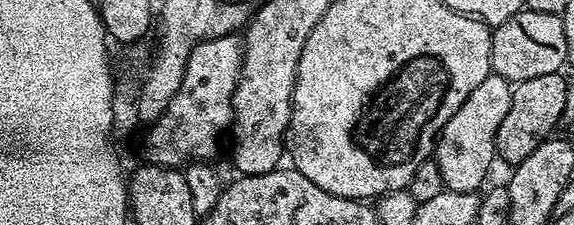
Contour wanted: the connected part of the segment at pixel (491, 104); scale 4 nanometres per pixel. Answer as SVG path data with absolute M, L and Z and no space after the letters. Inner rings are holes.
M492 72L484 80L480 80L472 96L468 96L468 100L464 100L464 104L460 104L460 108L452 112L452 120L444 124L432 155L433 161L440 168L445 189L472 194L487 185L486 177L490 174L490 165L496 162L496 136L500 120L504 120L511 104L512 83Z

